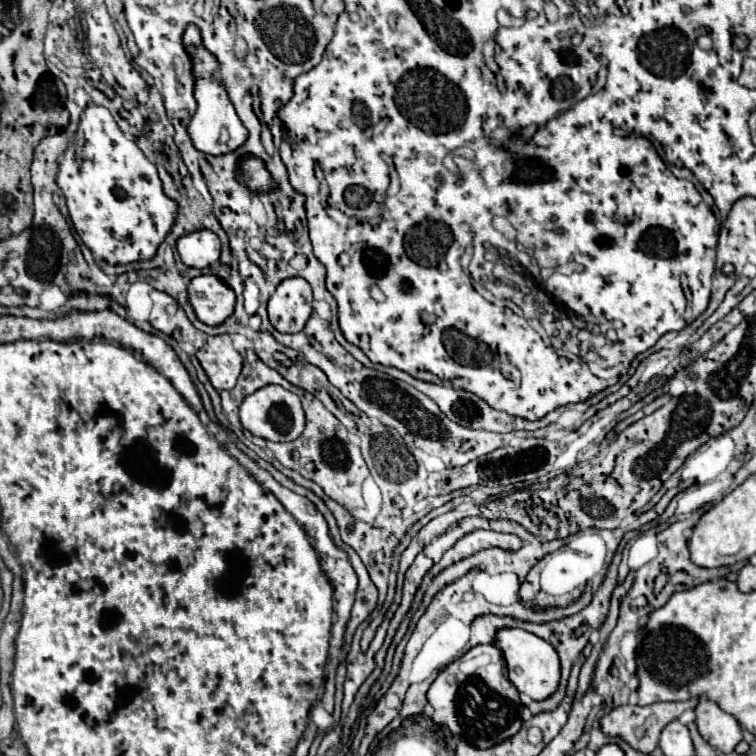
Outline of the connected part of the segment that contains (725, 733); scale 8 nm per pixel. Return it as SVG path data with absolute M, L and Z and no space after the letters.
M700 698L696 706L696 724L704 740L724 754L734 752L734 746L740 742L742 728L738 720L708 698Z

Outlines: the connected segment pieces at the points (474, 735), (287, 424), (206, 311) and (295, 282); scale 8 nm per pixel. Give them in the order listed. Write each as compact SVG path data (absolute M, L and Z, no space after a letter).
M494 644L474 646L462 658L446 666L428 690L428 702L434 706L434 722L450 728L452 734L460 734L478 748L488 748L514 736L520 726L520 698L516 686L504 674L502 650Z
M262 386L250 396L244 398L240 406L240 422L246 430L250 430L254 436L272 440L272 442L290 442L298 438L304 430L304 410L300 404L300 398L282 386Z
M202 274L190 280L188 300L200 322L208 326L222 324L234 312L234 290L214 274Z
M286 278L268 300L268 318L278 332L300 332L312 308L312 288L304 278Z

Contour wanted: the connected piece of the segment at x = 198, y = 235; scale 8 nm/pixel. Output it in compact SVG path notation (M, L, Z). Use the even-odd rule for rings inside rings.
M196 230L178 238L176 250L186 266L206 268L220 256L220 238L212 230Z

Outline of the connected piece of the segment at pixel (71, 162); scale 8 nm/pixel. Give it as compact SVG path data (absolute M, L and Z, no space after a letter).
M86 106L74 142L58 164L56 182L82 242L110 264L150 260L174 224L176 204L166 198L156 166L122 134L104 106Z

